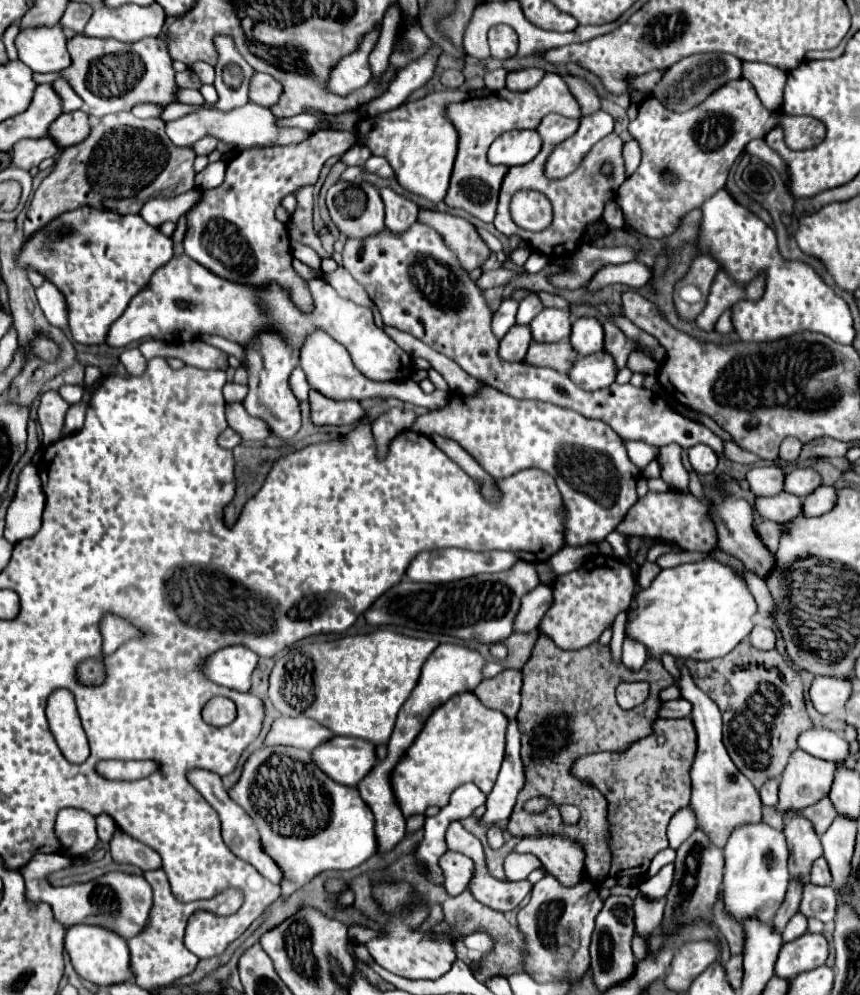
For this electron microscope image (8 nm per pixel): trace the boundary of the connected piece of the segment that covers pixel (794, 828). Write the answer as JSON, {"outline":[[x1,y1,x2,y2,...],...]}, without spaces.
{"outline":[[789,812,787,816,783,816,783,820,785,820,783,834,789,844,789,874,791,878,807,882,813,862,819,856,823,856,819,836,811,828,811,822,797,816,797,812]]}

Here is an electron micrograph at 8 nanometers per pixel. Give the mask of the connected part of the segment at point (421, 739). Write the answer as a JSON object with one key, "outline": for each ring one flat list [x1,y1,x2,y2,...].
{"outline":[[473,692,457,694,441,704,395,766,391,782,403,816,423,814,429,806,447,806,451,792,467,782,489,794,505,756,505,734,507,718,497,710,485,708]]}

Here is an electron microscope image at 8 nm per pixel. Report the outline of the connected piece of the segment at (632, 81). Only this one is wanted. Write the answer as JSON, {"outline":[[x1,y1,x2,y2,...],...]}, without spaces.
{"outline":[[655,70,655,72,649,72,649,74,643,74,639,78,627,78,627,84,631,90,639,90,639,92,651,92,657,82,663,78,665,70]]}

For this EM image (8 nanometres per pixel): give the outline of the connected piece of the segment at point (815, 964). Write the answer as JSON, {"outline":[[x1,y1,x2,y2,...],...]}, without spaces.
{"outline":[[803,934,801,938,783,944,779,960,775,964,775,974,779,978,795,978,801,972,819,968,829,956,829,942,823,934]]}

